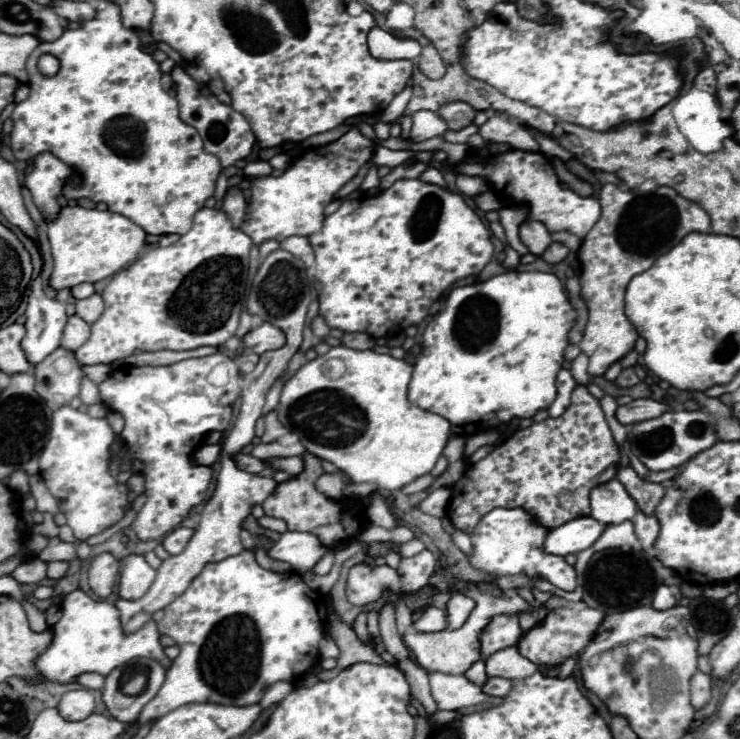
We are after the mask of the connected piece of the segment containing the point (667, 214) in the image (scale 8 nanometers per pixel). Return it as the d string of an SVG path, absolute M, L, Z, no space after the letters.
M608 183L602 187L598 199L602 205L602 215L578 251L582 261L582 297L590 313L580 349L590 359L588 373L592 377L604 375L612 363L620 361L634 349L638 339L636 327L624 313L624 293L630 279L650 269L660 255L664 255L688 233L710 231L708 213L698 203L686 201L672 187L658 187L652 193L640 193L636 189L624 189Z

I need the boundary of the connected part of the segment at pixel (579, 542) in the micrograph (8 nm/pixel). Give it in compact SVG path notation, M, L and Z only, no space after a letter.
M578 517L572 519L556 529L550 531L544 551L554 555L568 555L568 553L580 553L588 549L602 533L606 525L594 521L592 517Z

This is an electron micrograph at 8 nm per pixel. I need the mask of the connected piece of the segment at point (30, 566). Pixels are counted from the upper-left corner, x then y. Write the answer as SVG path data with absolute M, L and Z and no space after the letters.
M32 557L32 559L26 559L24 563L20 563L16 569L14 569L14 579L18 583L40 583L44 577L46 577L46 563L38 557Z

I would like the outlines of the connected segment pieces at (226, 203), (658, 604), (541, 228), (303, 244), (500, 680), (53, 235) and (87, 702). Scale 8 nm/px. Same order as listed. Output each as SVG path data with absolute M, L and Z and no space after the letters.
M238 187L228 189L228 193L222 201L222 211L228 213L234 227L240 227L240 223L244 219L244 213L246 213L246 197Z
M660 585L656 595L654 595L654 601L652 601L652 607L654 609L670 609L676 605L676 597L672 595L670 587L668 585Z
M524 221L520 225L520 241L530 249L530 253L540 257L552 243L552 235L540 221Z
M288 237L280 243L280 247L290 251L294 257L302 259L308 267L314 265L314 251L312 251L312 245L306 237Z
M492 677L488 679L488 683L482 687L484 693L488 695L494 695L494 697L504 697L510 689L512 689L512 681L510 679L504 679L504 677Z
M64 207L60 215L48 221L48 239L52 245L54 271L50 285L60 291L80 283L96 283L100 279L112 277L134 261L144 243L146 233L134 221L120 213L110 213L102 209L82 209L82 207Z
M74 689L62 695L58 713L68 721L82 721L94 711L94 695L88 689Z

